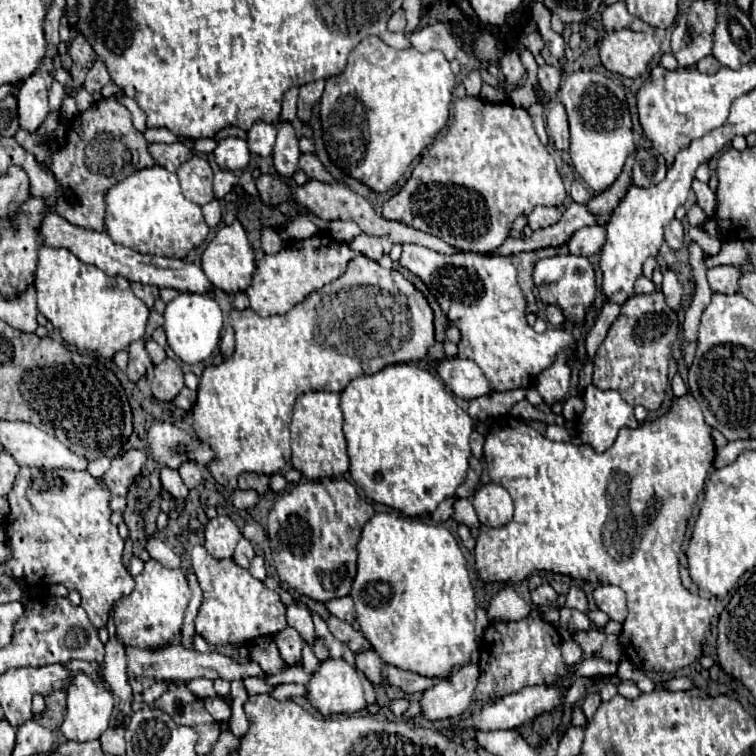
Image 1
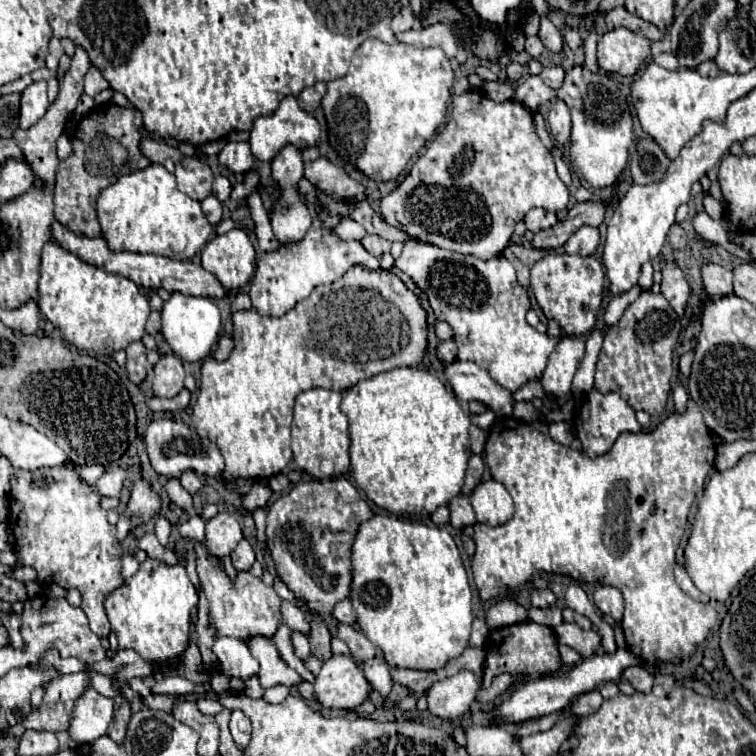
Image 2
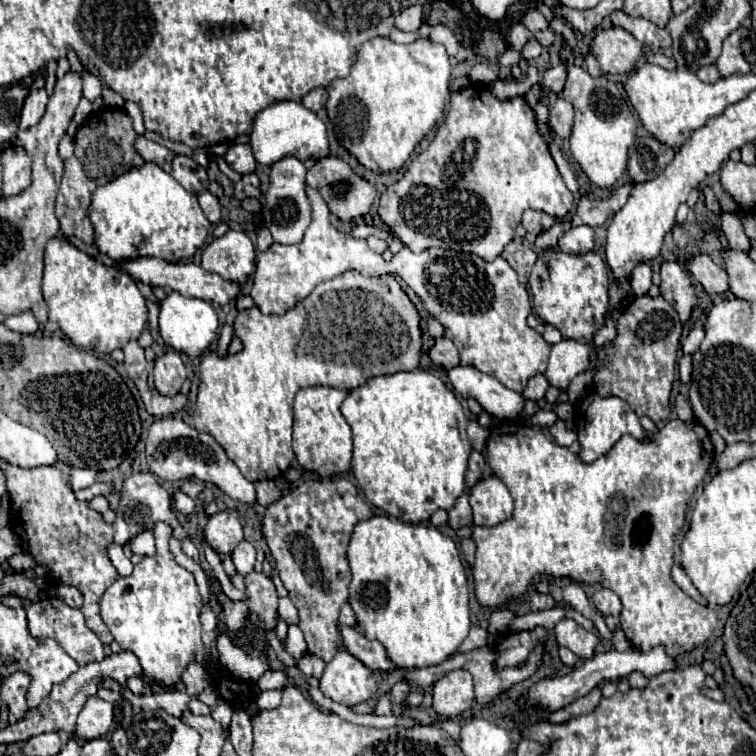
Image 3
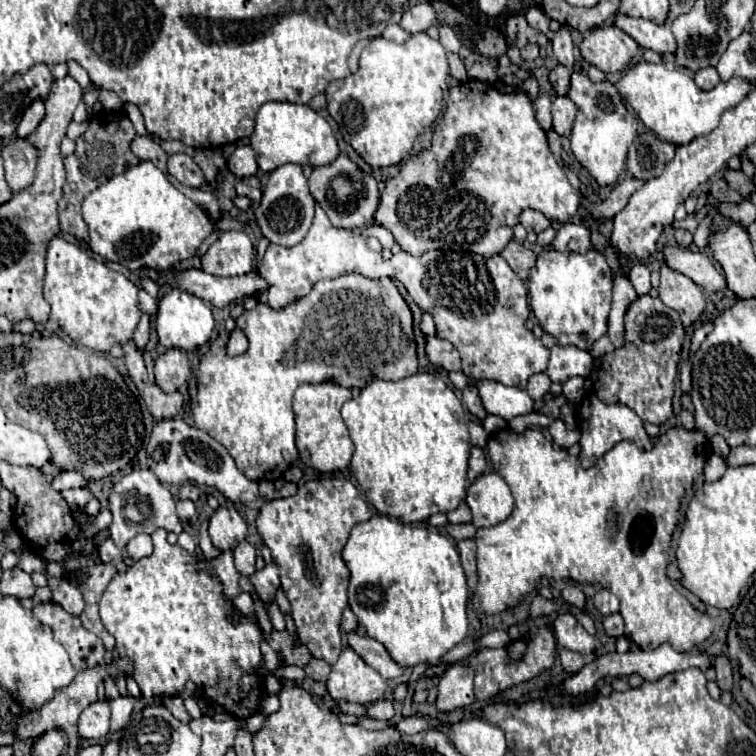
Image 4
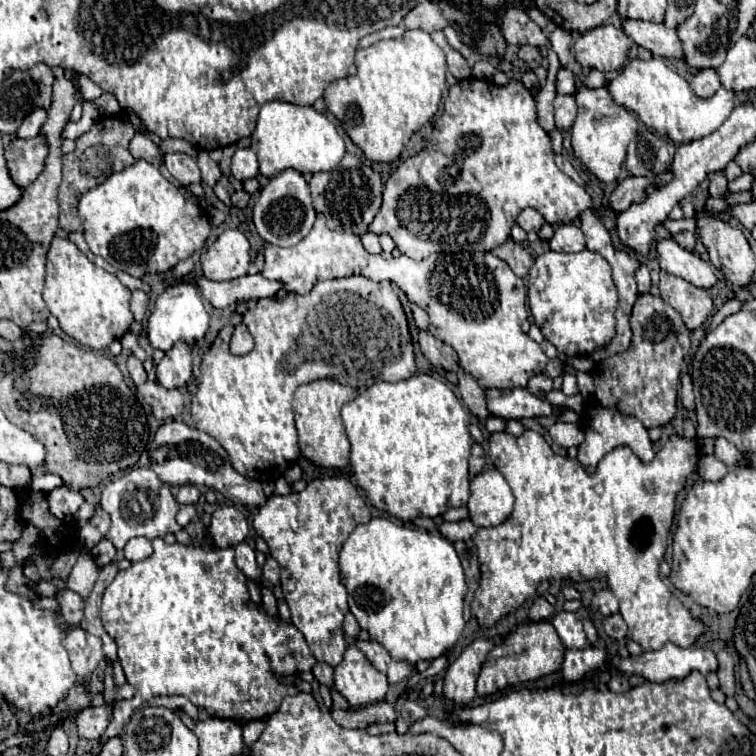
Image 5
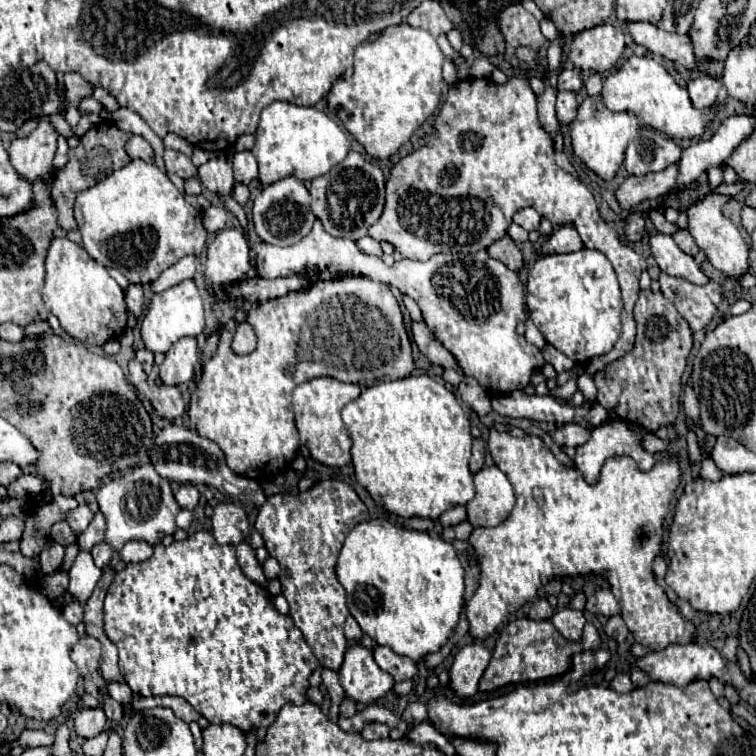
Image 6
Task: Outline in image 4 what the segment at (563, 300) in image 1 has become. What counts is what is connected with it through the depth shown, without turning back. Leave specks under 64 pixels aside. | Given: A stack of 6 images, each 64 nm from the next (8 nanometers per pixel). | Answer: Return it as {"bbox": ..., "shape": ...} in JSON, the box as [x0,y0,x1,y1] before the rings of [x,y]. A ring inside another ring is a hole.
{"bbox":[528,248,612,350],"shape":[[[554,248],[542,250],[538,254],[534,268],[530,270],[528,292],[530,292],[532,312],[538,318],[542,330],[552,334],[558,340],[558,344],[562,344],[562,346],[572,344],[572,346],[590,350],[590,346],[600,336],[604,336],[604,332],[608,328],[608,312],[610,312],[610,304],[612,304],[612,270],[610,270],[604,254],[600,254],[598,250],[588,250],[584,254],[564,254]]]}

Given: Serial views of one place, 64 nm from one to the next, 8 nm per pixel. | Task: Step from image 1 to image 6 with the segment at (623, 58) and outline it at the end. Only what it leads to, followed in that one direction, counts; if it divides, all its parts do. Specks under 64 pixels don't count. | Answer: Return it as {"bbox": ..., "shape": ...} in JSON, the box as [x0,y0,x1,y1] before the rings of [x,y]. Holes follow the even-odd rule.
{"bbox":[568,24,626,72],"shape":[[[600,24],[596,28],[576,34],[568,58],[576,68],[584,72],[608,72],[622,58],[626,48],[626,34],[612,24]]]}

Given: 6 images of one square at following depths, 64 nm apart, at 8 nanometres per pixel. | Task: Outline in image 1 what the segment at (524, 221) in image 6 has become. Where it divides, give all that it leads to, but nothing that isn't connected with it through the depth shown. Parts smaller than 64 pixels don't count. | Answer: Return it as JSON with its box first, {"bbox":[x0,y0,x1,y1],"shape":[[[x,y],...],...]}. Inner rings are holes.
{"bbox":[528,206,562,230],"shape":[[[538,206],[528,216],[528,226],[532,230],[540,230],[540,228],[556,224],[560,220],[560,216],[562,216],[562,208],[558,208],[558,206]]]}

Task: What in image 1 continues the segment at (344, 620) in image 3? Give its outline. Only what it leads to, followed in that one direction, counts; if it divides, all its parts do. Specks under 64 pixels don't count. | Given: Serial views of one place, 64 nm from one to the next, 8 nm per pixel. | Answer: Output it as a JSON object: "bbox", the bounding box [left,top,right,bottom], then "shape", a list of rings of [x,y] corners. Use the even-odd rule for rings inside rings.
{"bbox":[326,596,356,622],"shape":[[[342,596],[342,598],[332,598],[326,602],[326,608],[330,610],[332,616],[346,620],[346,622],[354,622],[356,618],[356,610],[354,610],[354,602],[350,596]]]}

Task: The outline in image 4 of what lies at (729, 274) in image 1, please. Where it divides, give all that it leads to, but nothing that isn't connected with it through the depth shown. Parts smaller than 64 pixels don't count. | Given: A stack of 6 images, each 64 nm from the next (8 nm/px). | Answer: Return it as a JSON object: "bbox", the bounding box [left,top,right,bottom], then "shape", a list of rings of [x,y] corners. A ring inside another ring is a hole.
{"bbox":[664,246,726,292],"shape":[[[666,246],[664,256],[670,268],[676,268],[676,272],[692,278],[706,292],[720,292],[722,288],[726,288],[722,272],[716,270],[714,262],[706,254],[692,252],[680,246]]]}

